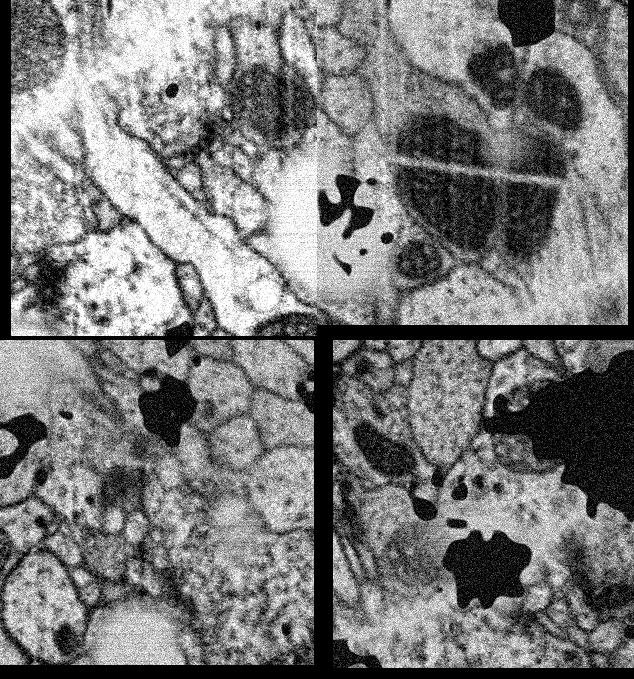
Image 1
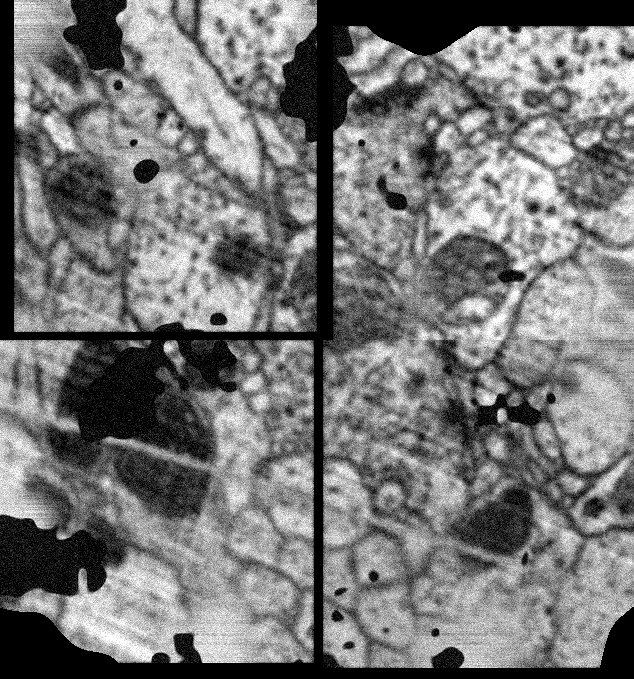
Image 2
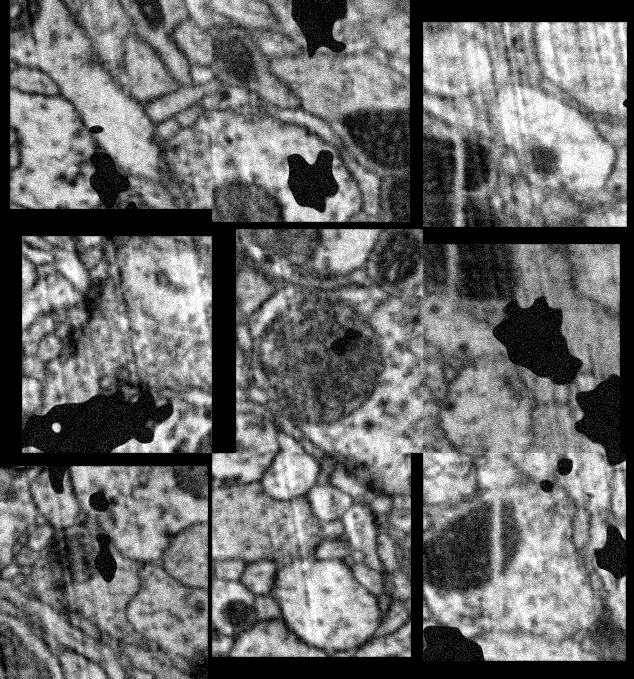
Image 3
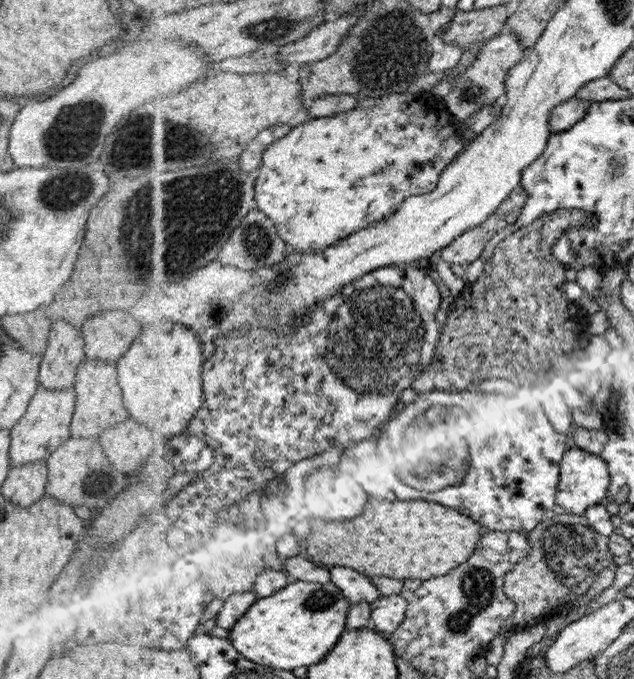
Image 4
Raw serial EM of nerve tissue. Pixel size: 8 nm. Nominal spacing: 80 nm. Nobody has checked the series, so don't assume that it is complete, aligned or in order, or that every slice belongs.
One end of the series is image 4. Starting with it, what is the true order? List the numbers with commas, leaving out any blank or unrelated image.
4, 1, 2, 3

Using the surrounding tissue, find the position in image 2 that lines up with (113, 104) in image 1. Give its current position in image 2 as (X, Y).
(234, 210)

